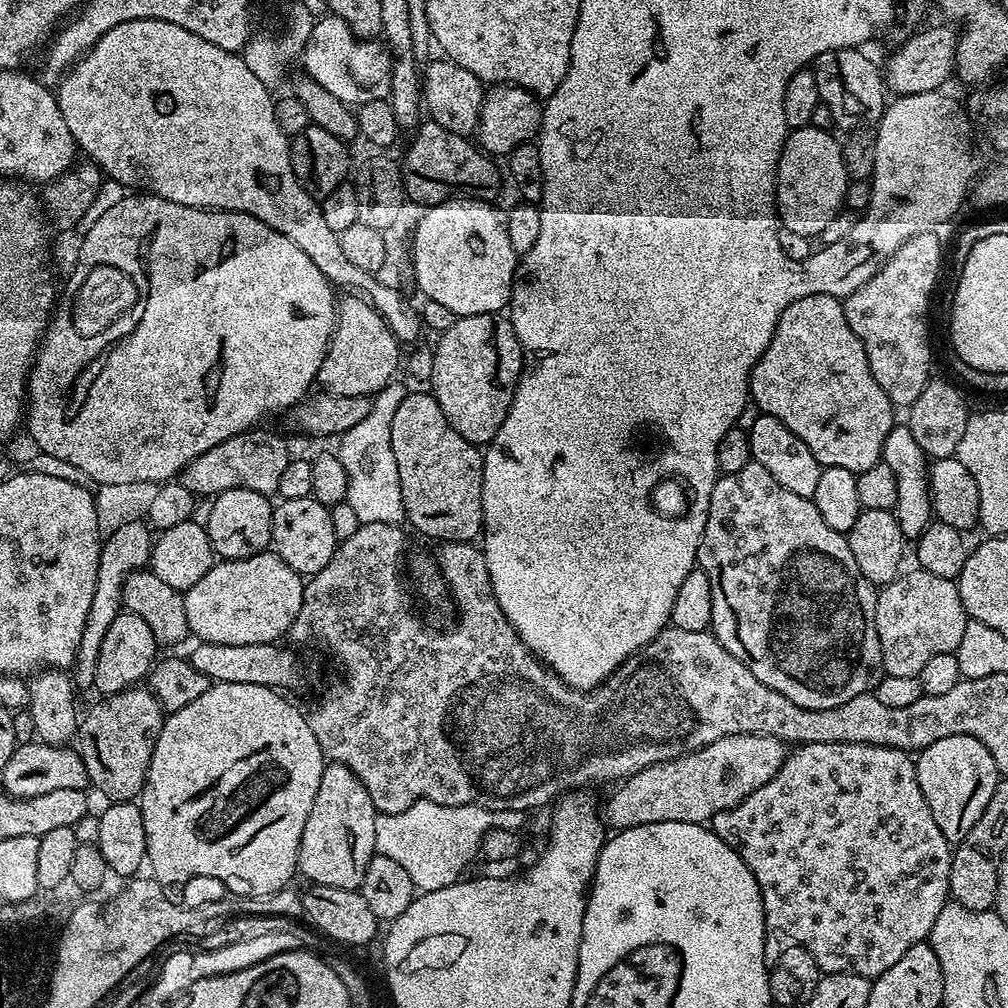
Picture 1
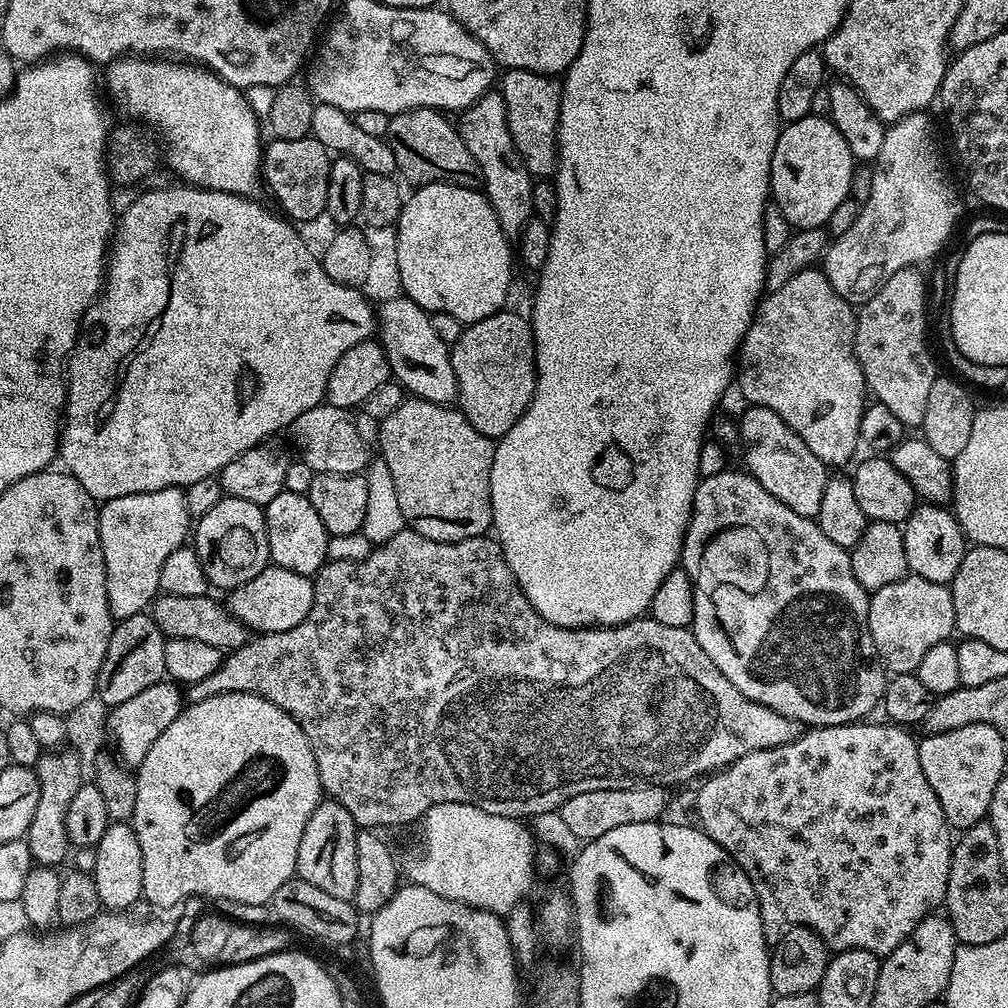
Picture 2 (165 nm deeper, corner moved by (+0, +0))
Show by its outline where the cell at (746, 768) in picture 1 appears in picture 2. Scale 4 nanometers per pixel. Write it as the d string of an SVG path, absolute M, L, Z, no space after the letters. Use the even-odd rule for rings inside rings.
M653 784L607 788L606 790L586 790L586 794L574 794L558 811L563 821L570 826L572 833L587 842L602 838L617 826L630 826L634 822L650 822L663 817L664 807L668 804L669 793Z

